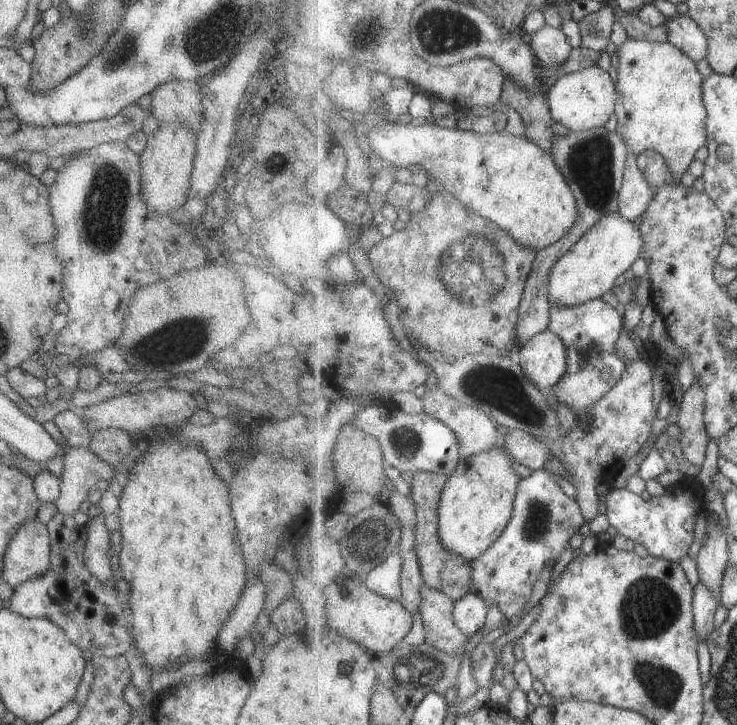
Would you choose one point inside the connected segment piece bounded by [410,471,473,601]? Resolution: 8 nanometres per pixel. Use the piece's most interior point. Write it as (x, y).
(441, 569)

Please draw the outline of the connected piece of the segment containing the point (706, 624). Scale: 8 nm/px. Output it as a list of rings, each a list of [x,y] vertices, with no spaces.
[[[700,582],[695,588],[694,610],[696,614],[696,631],[700,639],[706,644],[706,640],[715,630],[715,612],[717,612],[719,603],[714,597],[714,593],[703,583]]]

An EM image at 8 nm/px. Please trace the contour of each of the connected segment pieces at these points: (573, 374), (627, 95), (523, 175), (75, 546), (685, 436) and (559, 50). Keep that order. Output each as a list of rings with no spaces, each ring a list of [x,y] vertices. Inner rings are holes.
[[[593,299],[585,302],[585,304],[578,307],[566,307],[559,303],[551,304],[550,310],[550,323],[549,330],[552,330],[555,334],[558,334],[566,344],[568,350],[568,372],[564,374],[564,377],[554,386],[549,388],[548,396],[550,400],[563,404],[568,407],[575,416],[576,420],[582,421],[582,426],[587,429],[592,424],[590,421],[592,418],[589,416],[589,412],[593,405],[597,401],[600,401],[624,376],[624,370],[627,368],[621,358],[619,358],[614,352],[616,349],[616,342],[623,332],[623,317],[619,316],[619,312],[609,304],[603,302],[601,299]],[[610,368],[612,370],[611,376],[605,380],[603,378],[603,370]]]
[[[628,37],[618,46],[618,65],[616,80],[616,130],[625,139],[628,146],[628,163],[626,164],[624,183],[620,190],[619,212],[632,221],[639,218],[647,210],[654,188],[648,183],[645,174],[638,166],[641,153],[647,151],[658,152],[665,158],[668,167],[676,174],[675,183],[680,183],[683,174],[695,160],[695,154],[701,146],[708,144],[707,107],[703,98],[703,81],[706,79],[697,70],[697,63],[685,51],[669,41],[651,42],[643,39]]]
[[[437,121],[433,123],[426,123],[424,125],[413,126],[413,124],[401,123],[400,124],[387,124],[383,128],[371,129],[371,144],[373,148],[387,160],[387,162],[393,162],[401,168],[416,168],[417,170],[424,170],[428,175],[432,177],[435,185],[439,189],[448,191],[452,198],[457,199],[463,206],[466,206],[469,210],[475,211],[477,214],[483,216],[483,218],[496,222],[501,228],[509,231],[509,234],[524,247],[535,249],[536,251],[543,250],[550,247],[557,241],[560,241],[572,228],[576,225],[578,217],[578,202],[576,194],[573,192],[572,186],[568,183],[568,179],[565,178],[563,172],[561,172],[560,166],[555,162],[554,156],[545,149],[542,149],[536,143],[531,142],[528,138],[517,138],[507,134],[507,132],[499,133],[476,133],[475,131],[464,131],[457,127],[451,128],[449,126],[443,126]]]
[[[56,511],[45,526],[50,538],[48,569],[17,585],[10,596],[9,608],[27,618],[49,619],[79,650],[89,650],[93,657],[122,655],[133,646],[127,612],[121,608],[123,596],[116,590],[111,578],[100,581],[85,566],[83,558],[87,534],[83,521]]]
[[[697,382],[683,394],[680,403],[678,426],[681,430],[680,444],[683,456],[692,465],[705,462],[707,444],[711,439],[704,419],[706,409],[705,389]]]
[[[545,24],[527,38],[539,64],[547,66],[551,70],[551,75],[557,77],[563,75],[558,68],[569,58],[570,52],[574,49],[568,43],[567,35],[561,29]]]

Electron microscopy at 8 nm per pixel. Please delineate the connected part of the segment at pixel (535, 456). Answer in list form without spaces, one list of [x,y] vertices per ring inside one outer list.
[[[508,428],[508,438],[504,441],[509,454],[532,471],[542,469],[549,462],[550,448],[531,433]]]

